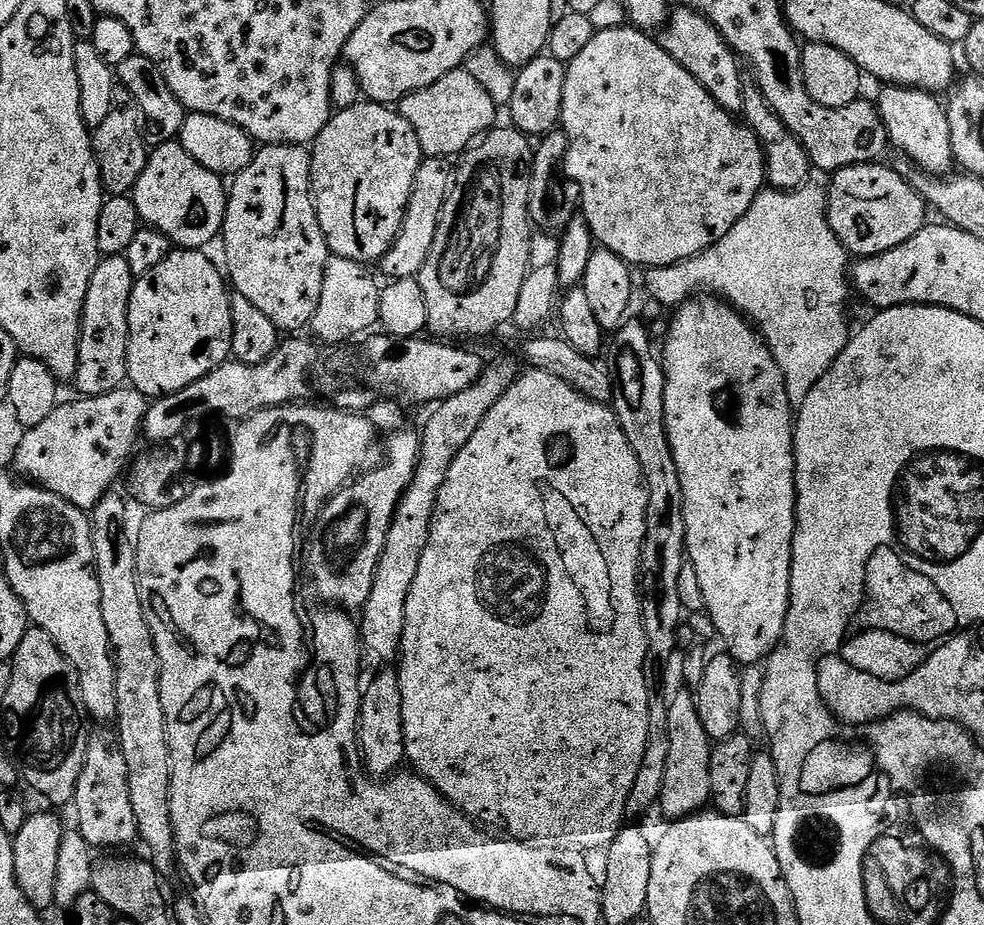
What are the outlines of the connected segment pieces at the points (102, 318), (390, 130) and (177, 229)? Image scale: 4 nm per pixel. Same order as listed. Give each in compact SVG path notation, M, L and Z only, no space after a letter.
M105 256L100 259L98 266L94 270L94 278L90 278L90 290L86 290L86 302L82 310L82 318L80 319L80 345L78 346L78 368L76 370L76 378L74 387L77 388L81 397L101 396L102 394L110 394L114 389L121 387L128 379L128 311L130 310L130 294L132 293L132 285L134 277L130 270L130 262L126 262L124 256Z
M361 102L349 108L339 109L332 119L318 134L318 138L311 145L310 155L312 157L312 200L316 204L316 217L318 226L322 226L322 234L328 243L328 251L338 258L350 258L354 262L365 266L375 265L390 250L390 246L400 237L400 227L404 221L404 211L408 209L410 194L414 190L414 178L420 169L421 160L425 159L424 152L418 146L418 134L414 134L414 126L406 122L406 118L400 115L395 107L386 104L373 104Z
M179 142L158 144L151 149L146 170L138 178L131 193L141 221L149 228L157 228L177 249L207 249L212 239L221 235L228 205L225 181L218 174L206 170Z

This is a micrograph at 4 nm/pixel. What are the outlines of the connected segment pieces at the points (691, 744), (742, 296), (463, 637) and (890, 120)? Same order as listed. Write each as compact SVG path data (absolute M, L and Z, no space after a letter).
M683 690L672 698L669 703L670 718L670 754L666 757L666 778L662 778L662 794L658 805L658 812L665 816L665 821L681 820L687 816L694 816L711 801L710 790L710 758L714 747L709 740L706 730L702 726L702 718L698 718L696 698L691 691Z
M809 178L802 186L789 192L761 190L754 206L738 218L734 230L702 254L665 268L650 268L643 273L648 292L664 308L675 310L689 298L700 294L715 294L723 298L758 329L768 343L786 386L788 401L799 410L806 394L822 378L826 370L848 345L850 331L844 325L844 303L850 296L850 253L834 234L828 221L828 185L822 179Z
M528 370L528 371L525 371L525 373L526 373L526 374L525 374L525 376L524 376L524 373L523 373L523 374L520 374L520 375L517 375L517 377L516 377L516 380L515 380L515 382L513 382L513 383L512 383L512 385L511 385L511 386L510 386L510 390L506 390L506 394L502 394L502 398L498 398L498 402L494 402L494 406L493 406L493 407L492 407L492 409L491 409L491 410L490 410L490 414L489 414L489 415L487 415L487 416L486 416L486 418L482 418L482 426L478 426L478 430L474 430L474 435L473 435L473 436L472 436L472 437L470 437L470 442L466 442L466 446L462 446L462 450L461 450L461 451L460 451L460 453L459 453L459 454L458 454L458 458L454 458L454 462L453 462L453 463L452 463L452 465L451 465L451 466L450 466L450 470L449 470L449 471L448 471L448 477L447 477L447 478L446 478L446 482L442 482L442 490L441 490L441 491L440 491L440 493L439 493L439 494L438 494L438 498L437 498L437 499L436 499L436 509L435 509L435 510L434 510L434 514L433 514L433 515L432 515L432 525L431 525L431 526L430 526L430 538L429 538L429 539L428 539L428 541L427 541L427 542L426 542L426 550L422 550L422 562L418 562L418 574L417 574L417 575L416 575L416 576L415 576L415 578L414 578L414 586L410 586L410 598L406 598L406 626L405 626L405 627L404 627L404 637L403 637L403 638L402 638L402 642L401 642L401 643L400 643L400 655L399 655L399 657L398 657L398 671L399 671L399 673L400 673L400 685L401 685L401 686L402 686L402 726L403 726L403 727L404 727L404 755L405 755L405 757L406 757L406 760L407 760L407 763L408 763L408 764L409 764L409 765L410 765L410 764L411 764L411 763L412 763L412 764L413 764L413 766L412 766L412 765L411 765L411 767L412 767L412 768L413 768L413 769L414 769L414 772L415 772L415 775L417 775L417 776L421 776L421 777L422 777L422 779L423 779L423 780L428 780L428 781L430 781L430 782L431 782L431 783L432 783L432 784L433 784L433 785L434 785L434 787L435 787L435 788L436 788L436 789L437 789L437 790L438 790L438 791L439 791L439 792L441 792L441 793L442 793L442 795L443 795L443 796L445 796L445 798L447 798L447 800L449 800L449 801L450 801L450 803L452 803L452 804L453 804L453 806L455 806L455 807L456 807L456 808L459 808L459 809L460 809L460 811L461 811L461 812L463 812L463 813L464 813L464 815L465 815L465 816L467 816L467 817L469 817L469 818L471 818L471 819L472 819L472 820L473 820L473 821L476 821L476 822L481 822L481 821L480 821L480 820L485 820L485 822L486 822L486 823L488 823L488 824L492 824L492 823L494 823L494 822L495 822L495 820L501 820L501 822L502 822L502 823L504 823L504 828L505 828L505 830L506 830L506 831L508 831L508 832L505 832L505 833L507 833L507 835L508 835L508 836L509 836L509 837L511 837L511 839L514 839L514 840L522 840L522 841L525 841L525 842L551 842L551 843L552 843L552 844L553 844L553 845L556 845L556 846L559 846L559 847L561 847L561 848L570 848L570 849L573 849L573 850L579 850L579 851L580 851L580 852L581 852L581 853L584 853L584 854L589 854L589 853L588 853L588 852L596 852L596 851L598 851L598 850L599 850L599 848L600 848L600 851L601 851L601 850L604 850L604 849L607 849L607 847L608 847L608 845L610 845L610 844L612 844L612 843L613 843L613 842L614 842L614 838L615 838L615 837L616 837L616 836L617 836L617 834L618 834L618 833L619 833L619 832L620 832L620 829L621 829L621 828L623 828L623 827L625 827L625 824L626 824L626 802L627 802L627 801L628 801L628 799L629 799L629 798L630 798L630 789L631 789L631 788L633 788L633 787L634 787L634 778L638 778L638 769L640 769L640 768L641 768L641 767L642 767L642 754L646 754L646 714L647 714L647 713L648 713L648 683L647 683L647 682L646 682L646 674L645 674L645 673L644 673L644 663L645 663L645 662L646 662L646 650L647 650L647 649L648 649L648 647L647 647L647 646L646 646L646 630L645 630L645 629L644 629L644 623L643 623L643 622L642 622L642 610L641 610L641 609L640 609L640 585L639 585L639 583L638 583L638 581L639 581L639 579L640 579L640 551L641 551L641 550L642 550L642 542L643 542L643 541L644 541L644 539L645 539L645 538L646 538L646 506L647 506L647 505L648 505L648 491L647 491L647 490L646 490L646 486L645 486L645 485L644 485L644 479L643 479L643 478L642 478L642 466L638 466L638 458L634 458L634 450L630 450L630 442L626 442L626 434L622 434L622 426L621 426L621 425L620 425L620 423L619 423L619 422L618 422L618 418L617 418L617 417L616 417L616 413L615 413L615 412L613 412L613 411L612 411L612 409L611 409L611 407L609 407L609 405L606 405L606 404L596 404L596 403L594 403L594 402L593 402L593 400L587 400L587 398L586 398L586 397L585 397L585 396L583 396L583 395L582 395L582 394L578 394L578 393L577 393L577 392L575 392L575 390L574 390L574 389L572 389L572 388L571 388L571 387L570 387L570 385L568 385L568 384L567 384L567 383L566 383L566 382L562 382L562 378L554 378L554 374L546 374L546 373L545 373L545 372L537 372L537 371L535 371L535 370Z
M888 86L883 89L878 107L888 131L891 147L897 153L909 156L921 172L929 176L946 176L953 171L954 161L950 146L950 122L945 105L935 95L911 88Z

